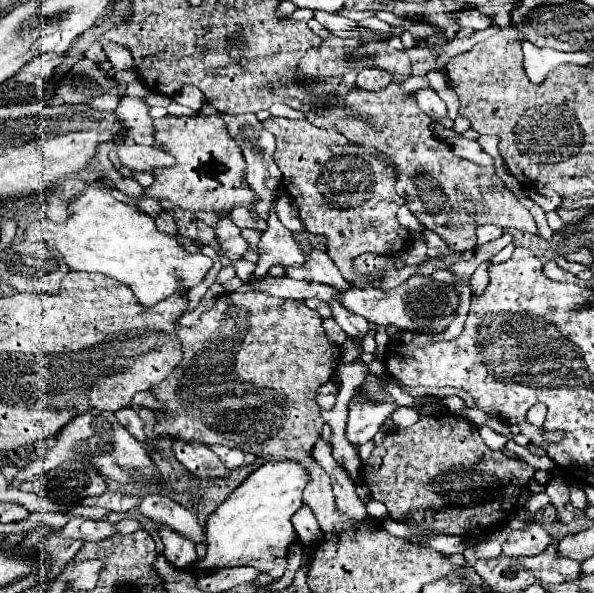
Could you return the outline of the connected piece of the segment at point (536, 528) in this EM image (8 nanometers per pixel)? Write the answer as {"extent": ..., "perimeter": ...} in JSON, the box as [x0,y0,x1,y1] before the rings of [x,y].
{"extent":[503,521,551,557],"perimeter":[[[533,521],[529,527],[515,529],[509,533],[507,541],[503,543],[503,553],[511,557],[519,557],[519,555],[531,557],[543,553],[549,543],[551,543],[551,535],[539,523]]]}

